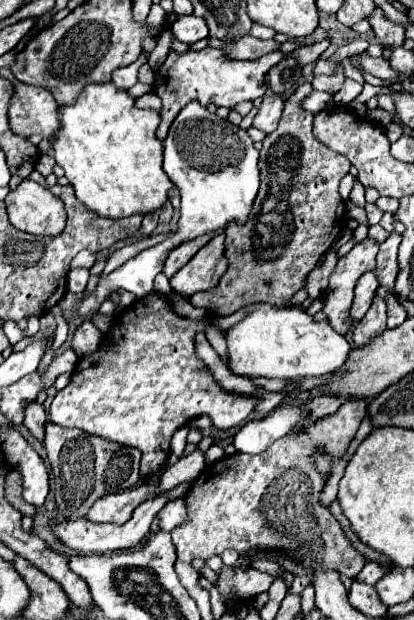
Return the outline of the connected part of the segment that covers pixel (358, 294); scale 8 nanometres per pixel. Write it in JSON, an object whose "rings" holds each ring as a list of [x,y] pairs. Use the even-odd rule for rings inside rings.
{"rings":[[[373,272],[363,274],[363,278],[359,280],[359,284],[357,284],[357,288],[355,288],[355,300],[353,300],[353,308],[351,308],[351,312],[349,312],[353,322],[359,322],[359,320],[365,316],[365,312],[369,310],[377,286],[379,286],[379,284],[377,284],[377,278],[375,278]]]}

